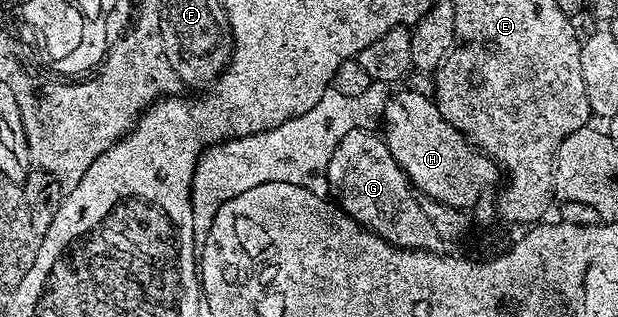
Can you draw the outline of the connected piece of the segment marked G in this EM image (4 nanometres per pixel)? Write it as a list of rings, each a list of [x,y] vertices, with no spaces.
[[[353,128],[332,154],[326,182],[331,189],[334,187],[342,211],[362,227],[375,232],[386,243],[395,248],[419,250],[438,250],[443,247],[444,241],[436,234],[436,226],[432,226],[423,201],[416,195],[406,179],[406,173],[377,131]]]

